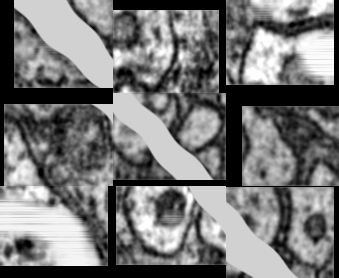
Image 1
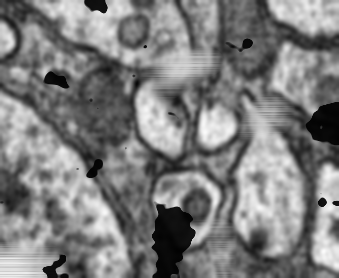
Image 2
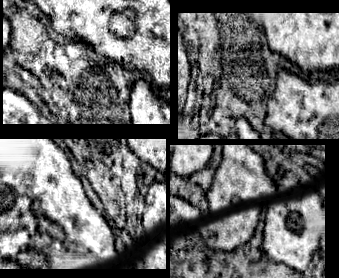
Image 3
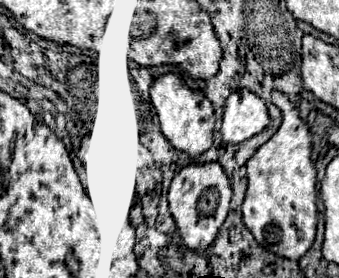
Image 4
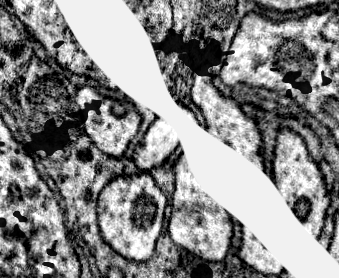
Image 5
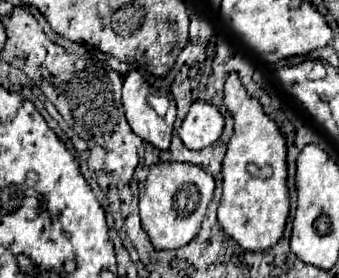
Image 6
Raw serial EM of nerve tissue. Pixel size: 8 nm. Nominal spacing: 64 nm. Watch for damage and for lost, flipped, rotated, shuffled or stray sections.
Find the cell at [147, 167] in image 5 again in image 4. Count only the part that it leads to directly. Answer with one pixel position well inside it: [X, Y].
[247, 119]

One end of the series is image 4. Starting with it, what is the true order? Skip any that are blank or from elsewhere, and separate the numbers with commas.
4, 2, 3, 6, 1, 5

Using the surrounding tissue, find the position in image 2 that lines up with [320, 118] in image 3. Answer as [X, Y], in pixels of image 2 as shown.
[313, 78]

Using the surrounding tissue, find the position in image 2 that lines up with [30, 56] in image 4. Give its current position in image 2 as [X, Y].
[54, 62]

